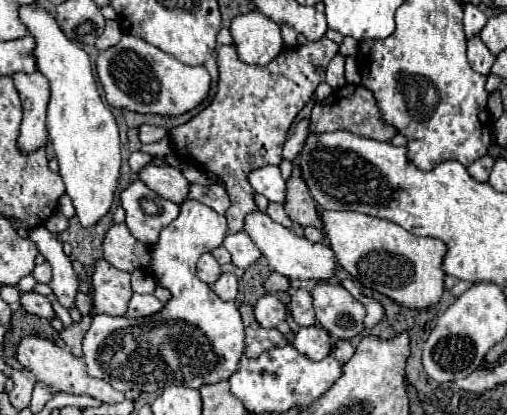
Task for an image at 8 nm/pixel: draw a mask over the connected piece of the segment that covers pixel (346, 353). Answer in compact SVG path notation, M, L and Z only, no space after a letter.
M335 341L331 353L335 355L335 359L339 359L339 363L347 363L351 359L351 355L355 353L355 349L349 341Z

